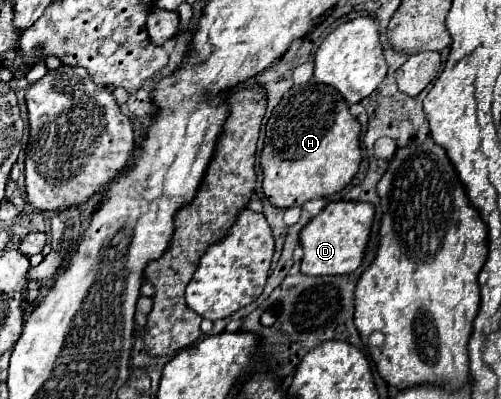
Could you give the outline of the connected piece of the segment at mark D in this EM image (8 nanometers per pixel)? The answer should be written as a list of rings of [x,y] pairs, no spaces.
[[[344,200],[328,202],[322,208],[322,212],[300,230],[300,246],[304,250],[302,274],[334,276],[354,272],[362,262],[372,218],[374,206],[368,202],[344,202]]]

